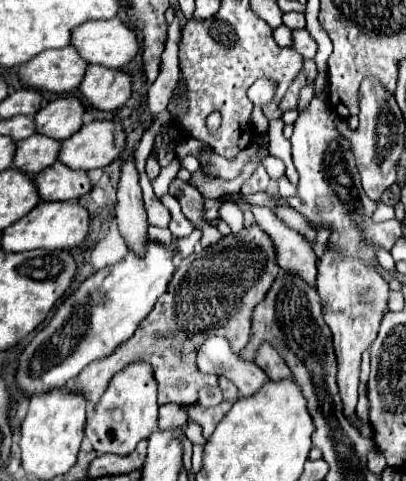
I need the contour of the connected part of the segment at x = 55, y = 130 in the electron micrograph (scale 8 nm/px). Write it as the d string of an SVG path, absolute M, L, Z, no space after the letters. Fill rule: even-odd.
M57 98L43 106L33 120L39 134L61 142L81 128L83 112L85 108L77 98Z

